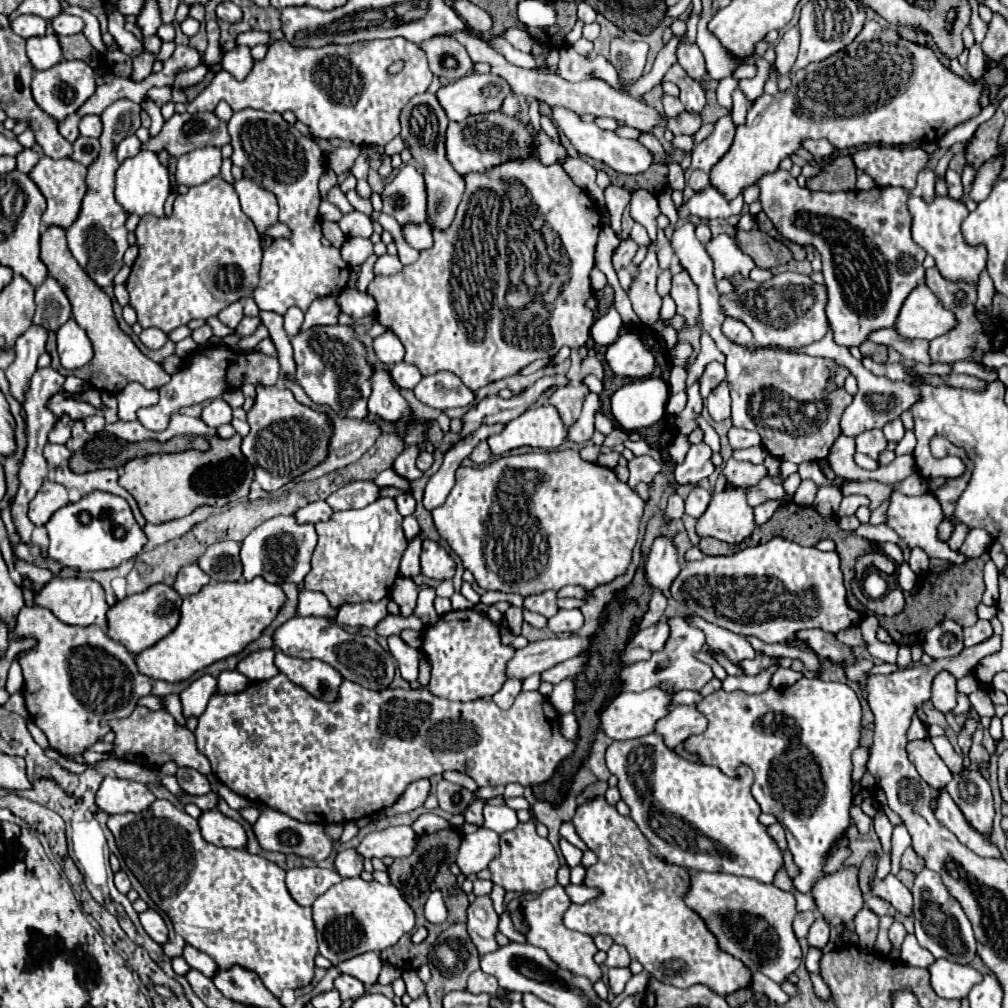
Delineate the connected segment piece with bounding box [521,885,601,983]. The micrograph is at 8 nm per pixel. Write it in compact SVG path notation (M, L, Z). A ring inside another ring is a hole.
M561 885L545 889L537 899L525 899L525 901L521 901L521 913L523 913L523 919L527 923L525 941L531 943L531 945L537 945L541 949L545 949L547 955L561 969L567 969L573 975L587 977L591 983L595 983L595 981L601 979L601 969L593 961L593 955L597 953L597 947L595 947L591 935L579 933L579 931L571 931L571 929L567 929L563 925L563 913L567 911L569 905L571 905L571 899L567 897L567 893L563 891Z

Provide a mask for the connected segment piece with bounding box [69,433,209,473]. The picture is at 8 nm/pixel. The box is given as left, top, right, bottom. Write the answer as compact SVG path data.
M99 433L95 437L91 437L81 449L77 449L73 453L73 457L69 459L69 467L75 471L75 473L87 473L87 471L97 471L97 469L105 469L105 467L121 467L125 465L129 459L133 457L143 457L143 455L153 455L153 453L179 453L179 451L187 451L187 449L209 449L209 443L203 439L203 437L193 437L193 435L181 435L181 437L175 437L175 439L169 439L165 443L161 441L141 441L141 443L127 443L127 441L121 441L113 435L107 435L107 433Z

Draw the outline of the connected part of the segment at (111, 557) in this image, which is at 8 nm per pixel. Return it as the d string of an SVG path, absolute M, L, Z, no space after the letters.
M93 491L77 503L67 503L67 507L61 507L51 515L45 529L49 535L49 557L75 571L117 567L121 561L137 557L147 543L127 501L105 491Z

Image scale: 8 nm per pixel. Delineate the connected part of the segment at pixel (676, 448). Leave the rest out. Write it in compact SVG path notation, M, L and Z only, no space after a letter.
M677 437L673 443L671 443L671 449L669 449L669 455L677 461L677 463L681 463L683 459L685 459L685 455L687 455L687 451L689 451L689 441L687 441L687 437Z

